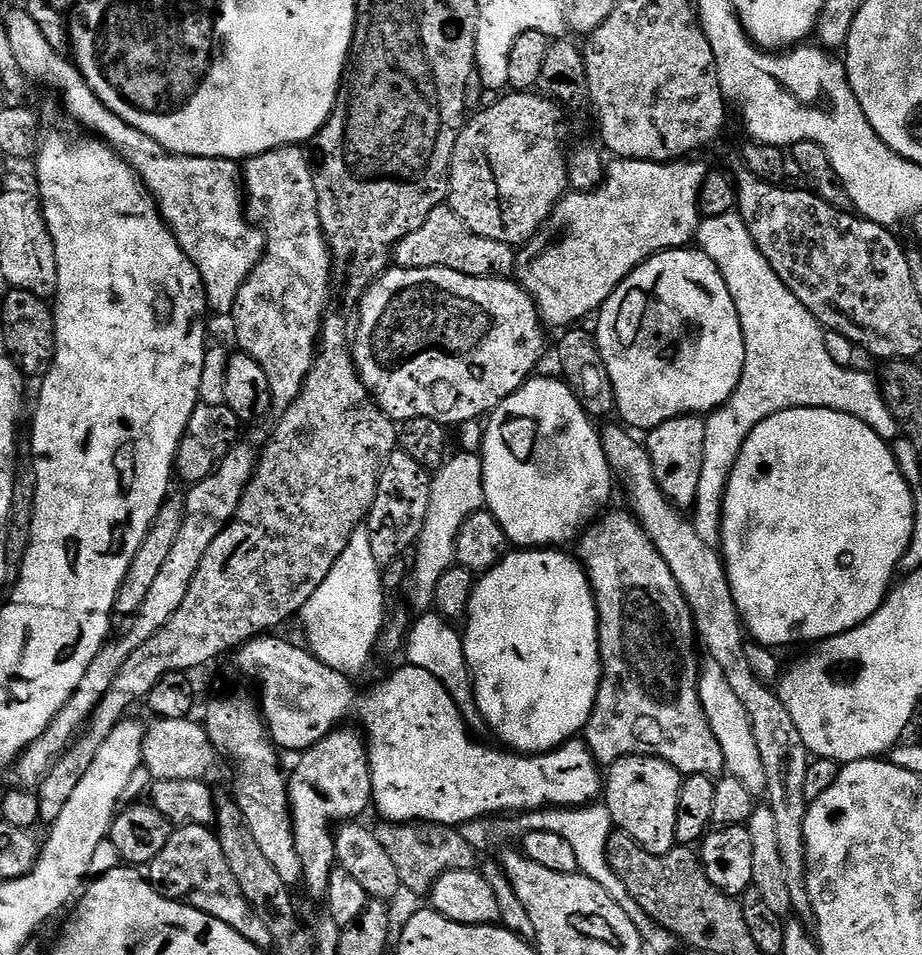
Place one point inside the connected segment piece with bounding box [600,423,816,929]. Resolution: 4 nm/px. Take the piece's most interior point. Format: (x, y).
(698, 567)

